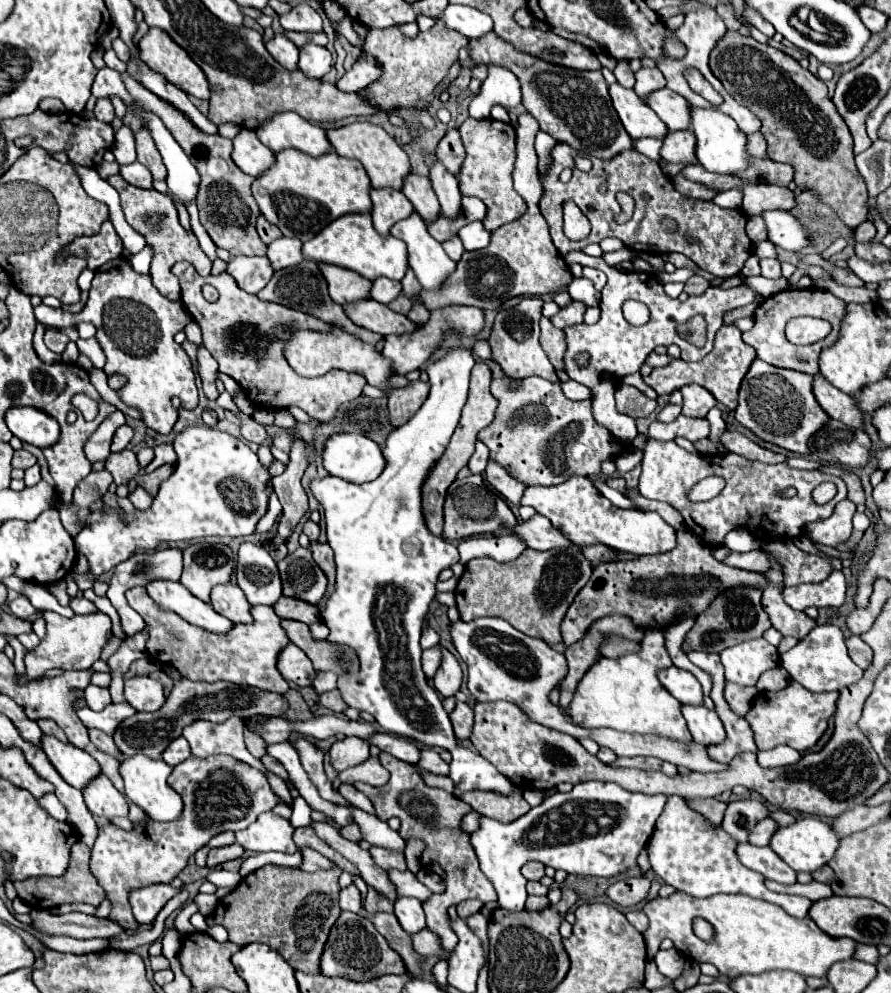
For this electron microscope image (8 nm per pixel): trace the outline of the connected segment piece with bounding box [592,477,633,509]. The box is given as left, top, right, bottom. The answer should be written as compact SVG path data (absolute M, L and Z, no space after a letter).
M594 477L592 479L592 483L594 483L594 487L598 489L598 491L606 497L613 505L616 505L620 508L631 509L633 508L633 503L625 497L619 491L610 488L606 483L604 483L604 479L600 479L600 477Z

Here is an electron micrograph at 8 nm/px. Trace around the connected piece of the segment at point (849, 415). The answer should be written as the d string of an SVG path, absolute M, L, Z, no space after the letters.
M820 373L814 375L812 393L828 417L834 417L836 421L842 421L852 427L860 427L862 413L860 413L860 409L856 409L852 397L842 393L840 389L836 389Z

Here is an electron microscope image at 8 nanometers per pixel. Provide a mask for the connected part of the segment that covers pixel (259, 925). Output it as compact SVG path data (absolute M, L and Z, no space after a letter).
M264 865L262 869L246 875L238 887L222 897L214 909L212 915L206 917L208 927L222 925L228 931L228 939L236 945L248 945L248 943L266 943L272 949L276 949L296 971L304 973L320 973L318 961L320 961L320 949L324 949L324 941L328 937L328 929L334 925L336 917L342 913L338 905L338 877L342 869L334 867L330 871L316 871L316 873L304 873L296 867L282 867L282 865Z

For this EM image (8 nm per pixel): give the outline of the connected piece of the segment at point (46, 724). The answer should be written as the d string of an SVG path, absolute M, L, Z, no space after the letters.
M40 719L40 721L36 721L38 723L38 727L42 729L42 733L48 733L48 735L54 735L54 737L58 737L60 741L64 741L64 743L68 743L68 739L66 739L66 735L64 735L64 731L54 723L54 721L48 721L48 719Z

